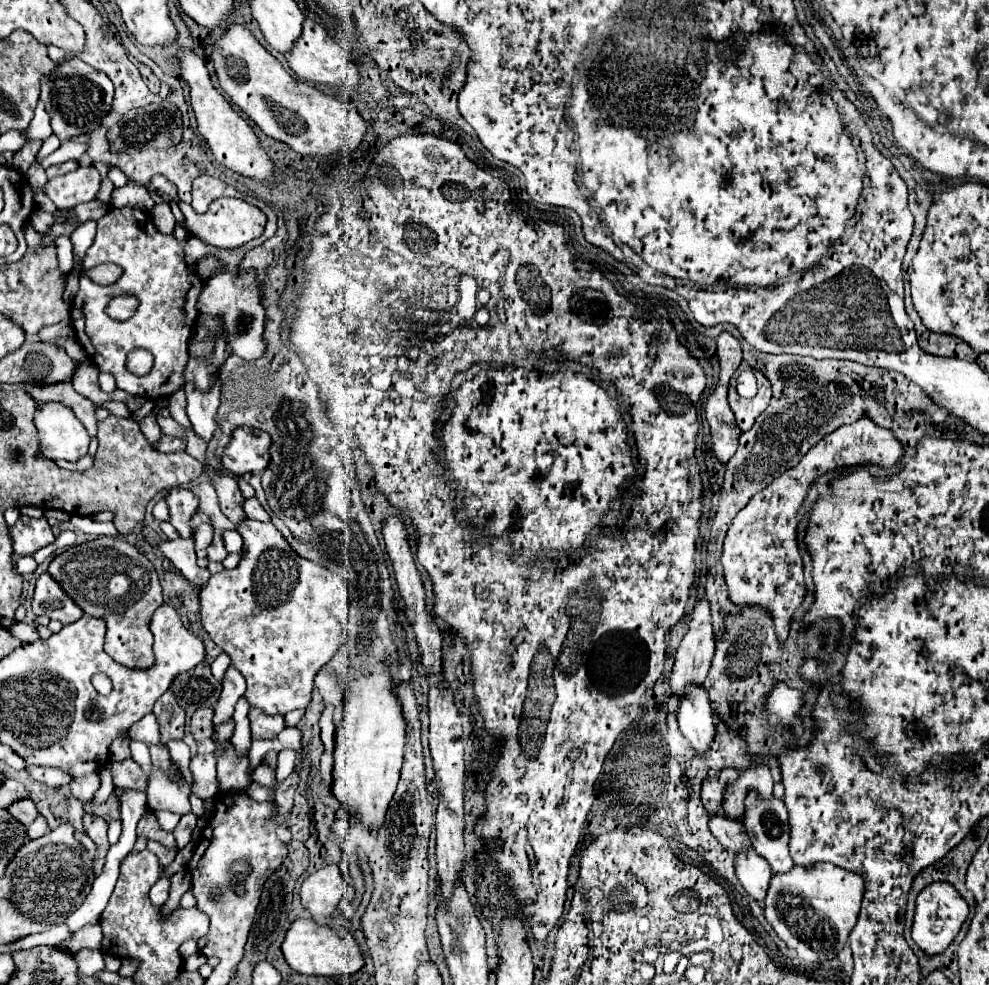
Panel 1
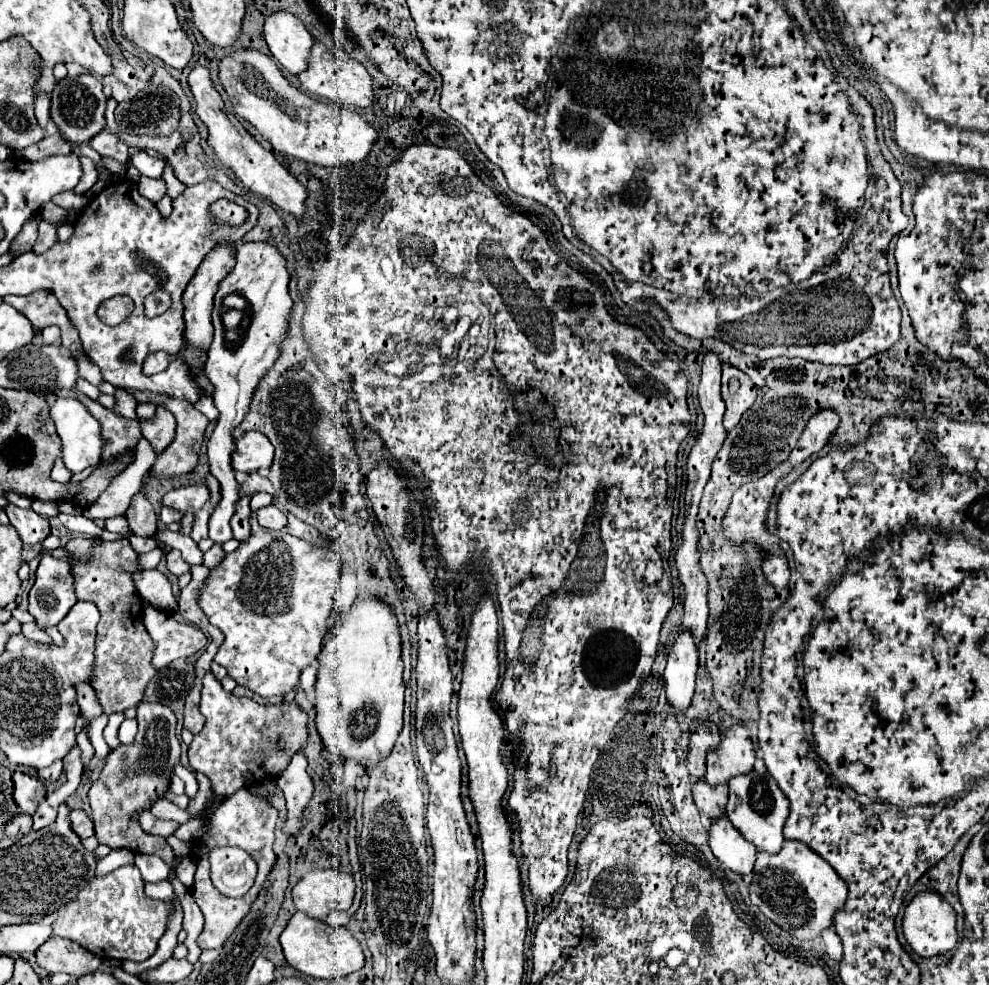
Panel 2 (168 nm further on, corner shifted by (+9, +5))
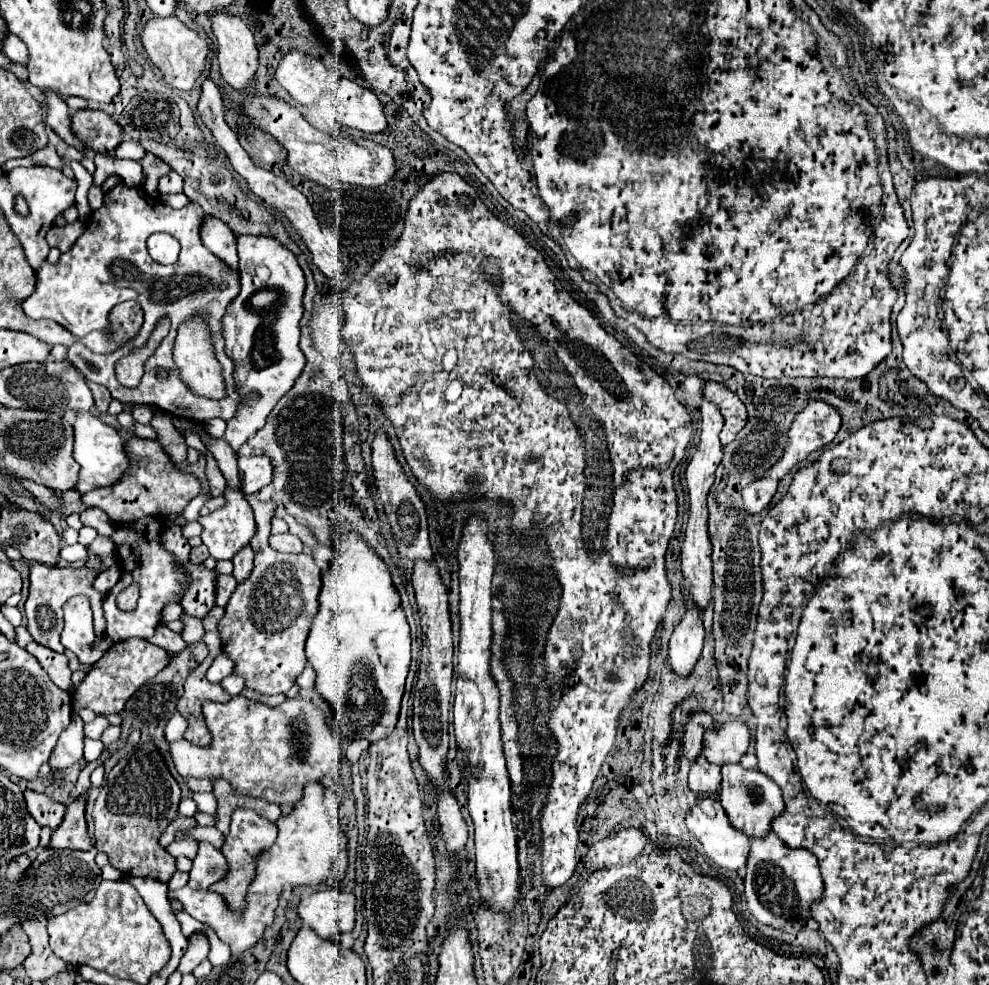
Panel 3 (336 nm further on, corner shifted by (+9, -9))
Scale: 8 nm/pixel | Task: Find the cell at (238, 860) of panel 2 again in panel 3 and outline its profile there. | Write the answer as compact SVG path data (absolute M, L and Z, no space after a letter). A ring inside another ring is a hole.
M199 842L199 852L193 860L193 868L189 872L189 884L193 888L209 888L213 882L221 880L227 874L227 860L209 842Z

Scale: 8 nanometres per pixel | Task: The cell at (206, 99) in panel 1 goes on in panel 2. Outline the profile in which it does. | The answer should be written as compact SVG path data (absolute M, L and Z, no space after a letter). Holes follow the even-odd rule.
M195 66L191 70L189 88L197 102L197 114L209 128L209 146L215 150L219 162L225 168L231 168L247 190L269 198L277 208L281 208L301 220L305 216L305 208L307 208L305 206L307 190L299 184L299 180L293 174L289 174L287 168L283 168L277 162L277 158L271 152L267 152L263 146L259 146L255 142L255 138L241 126L241 122L233 114L227 116L227 112L223 110L223 100L221 100L219 92L215 90L209 70L205 66Z

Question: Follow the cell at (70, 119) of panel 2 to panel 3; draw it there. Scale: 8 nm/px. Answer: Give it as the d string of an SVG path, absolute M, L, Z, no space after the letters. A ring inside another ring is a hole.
M83 108L73 114L73 132L93 152L111 154L121 142L121 128L103 110Z

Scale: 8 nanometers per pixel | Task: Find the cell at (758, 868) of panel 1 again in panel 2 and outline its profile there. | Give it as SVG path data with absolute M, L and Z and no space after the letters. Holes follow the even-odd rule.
M717 818L711 822L709 830L709 848L719 862L731 868L737 874L749 874L755 864L755 846L735 830L729 818Z

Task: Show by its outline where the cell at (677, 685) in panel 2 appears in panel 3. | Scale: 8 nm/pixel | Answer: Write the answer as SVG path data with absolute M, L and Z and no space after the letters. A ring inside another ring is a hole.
M691 608L669 640L669 662L679 678L687 678L693 672L703 648L703 638L703 620L697 608Z

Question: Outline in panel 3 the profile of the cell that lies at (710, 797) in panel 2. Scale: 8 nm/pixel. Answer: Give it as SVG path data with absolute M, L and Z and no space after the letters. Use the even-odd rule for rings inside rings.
M699 756L699 760L691 766L691 772L689 772L689 788L697 798L719 794L721 768L707 764L707 760L703 760L703 756Z

